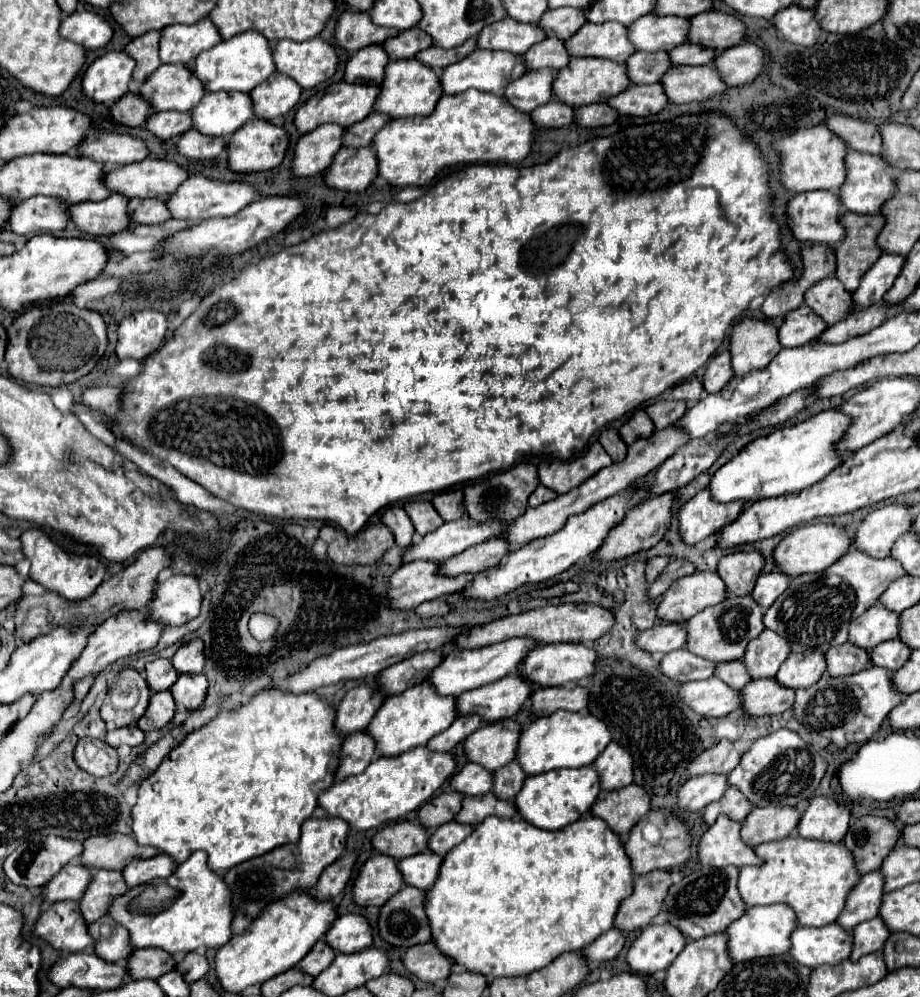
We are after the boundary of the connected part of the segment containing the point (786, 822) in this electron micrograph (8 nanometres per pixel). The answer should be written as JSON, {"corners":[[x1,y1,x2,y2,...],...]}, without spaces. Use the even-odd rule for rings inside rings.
{"corners":[[765,806,753,808,741,826,741,840,757,848,763,842,781,840,789,836,799,822,801,814,793,806]]}

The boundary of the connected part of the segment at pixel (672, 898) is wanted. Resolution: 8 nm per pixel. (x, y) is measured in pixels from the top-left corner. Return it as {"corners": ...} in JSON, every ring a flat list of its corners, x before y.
{"corners":[[703,866,697,872,685,876,681,882,673,884,663,900,663,910,667,912,667,922,683,932,687,940,699,940,717,932,723,932,733,920,745,912,745,904,737,892,737,866,711,868]]}

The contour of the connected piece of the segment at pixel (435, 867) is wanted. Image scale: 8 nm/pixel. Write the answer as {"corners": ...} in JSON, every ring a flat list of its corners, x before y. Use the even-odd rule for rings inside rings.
{"corners":[[427,850,423,854,415,854,405,860,399,860,397,868,407,886,415,886,419,890,429,890,437,878,441,860,443,860,441,856]]}

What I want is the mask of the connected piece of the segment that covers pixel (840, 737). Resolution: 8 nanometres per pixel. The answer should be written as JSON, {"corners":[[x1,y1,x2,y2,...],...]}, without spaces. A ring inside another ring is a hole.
{"corners":[[871,666,845,678,831,678,829,674,823,674,811,688,795,692,791,712,805,728,813,728,821,736,829,738,837,748,845,748,847,744,867,742,879,730,889,710,901,700,903,696,891,686,891,672]]}

